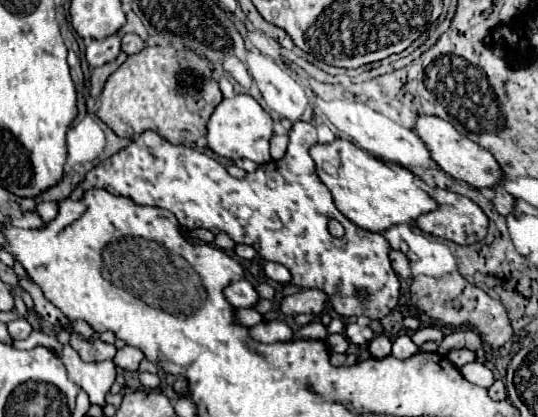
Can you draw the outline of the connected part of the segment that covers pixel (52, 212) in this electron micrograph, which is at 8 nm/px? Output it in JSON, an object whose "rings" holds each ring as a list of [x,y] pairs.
{"rings":[[[41,202],[37,205],[37,212],[41,219],[47,224],[52,221],[58,212],[58,202]]]}

